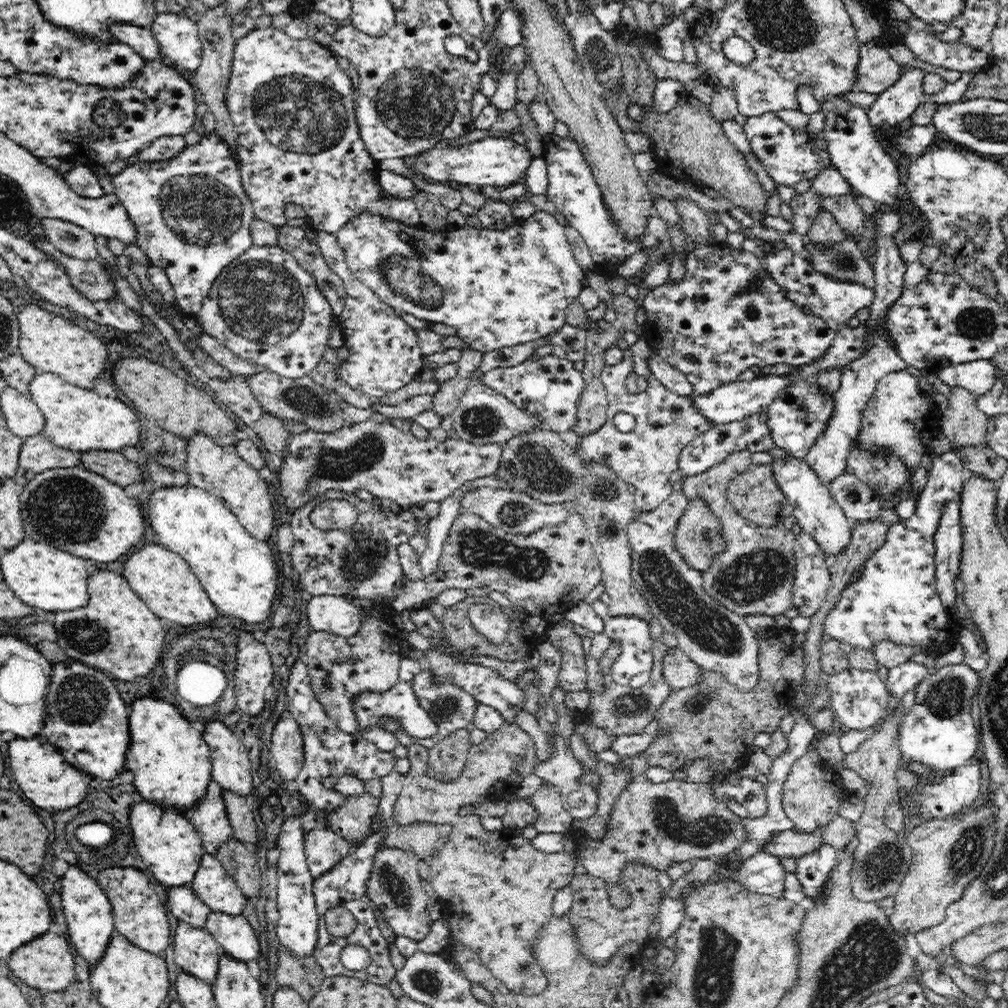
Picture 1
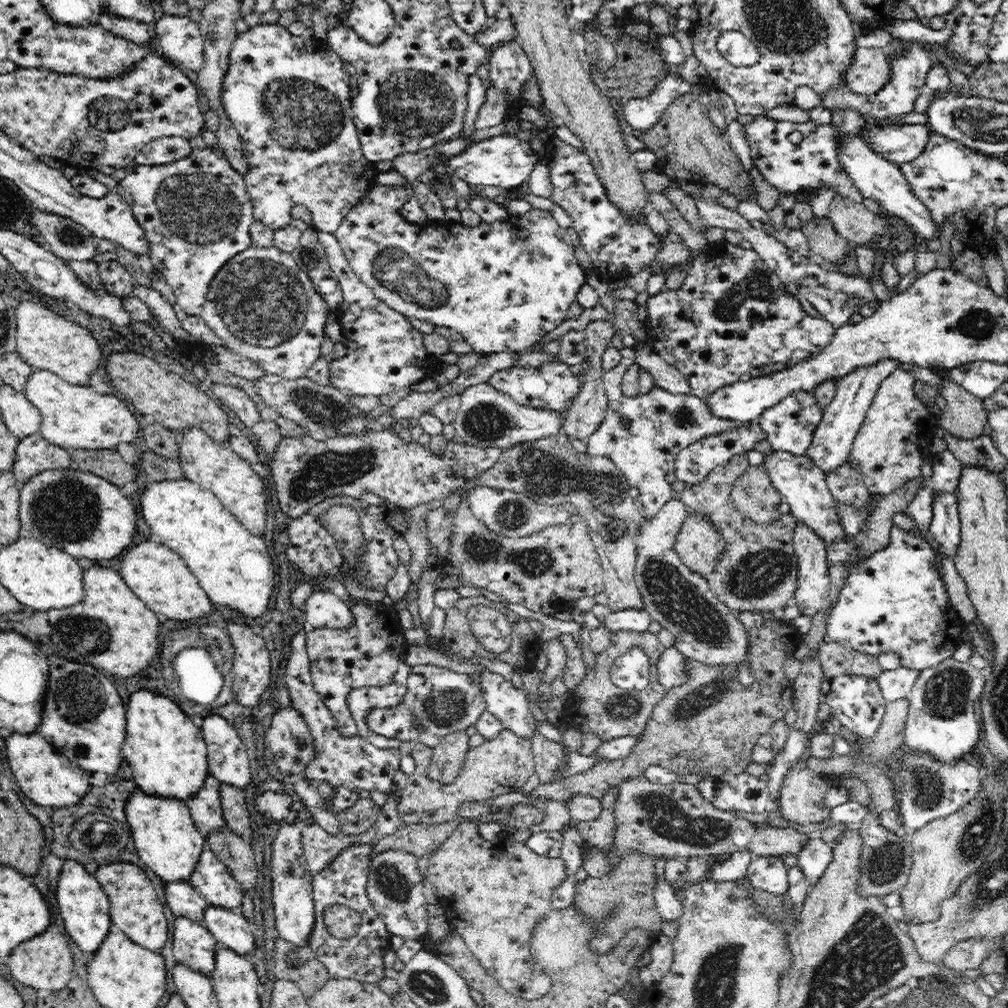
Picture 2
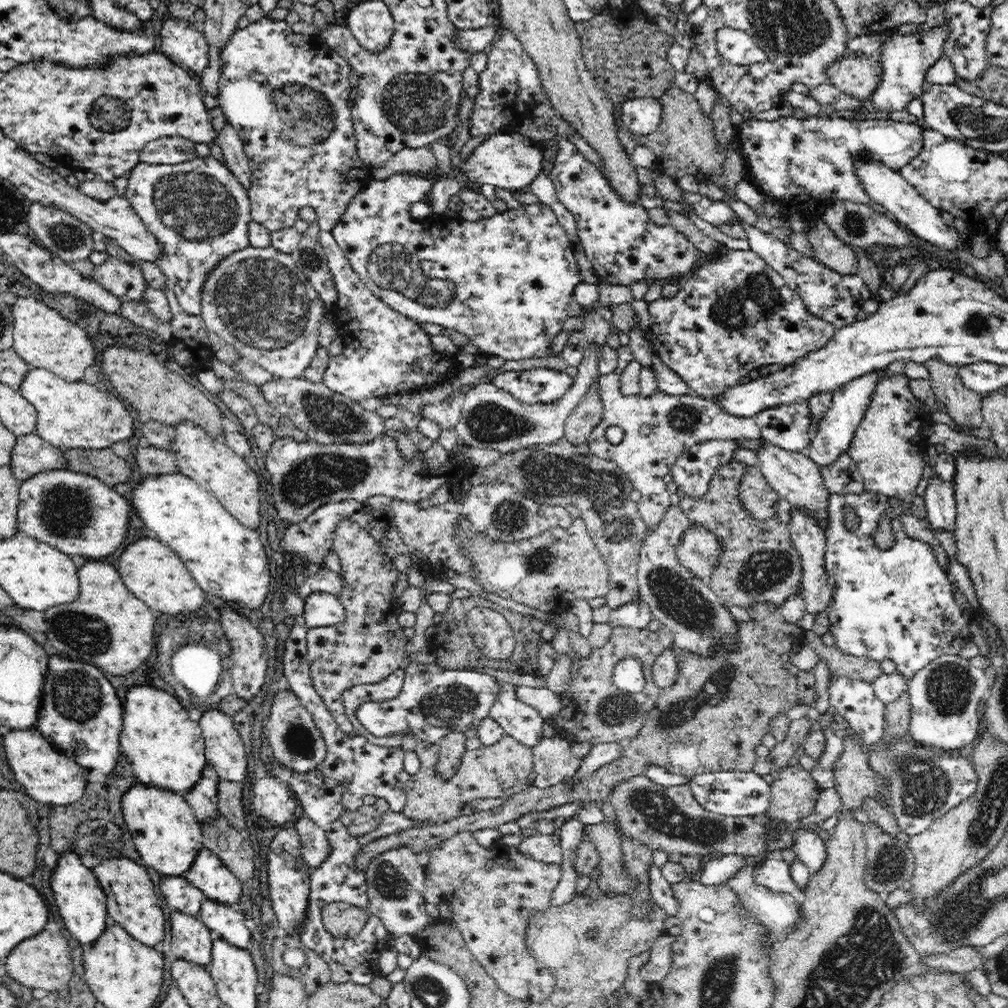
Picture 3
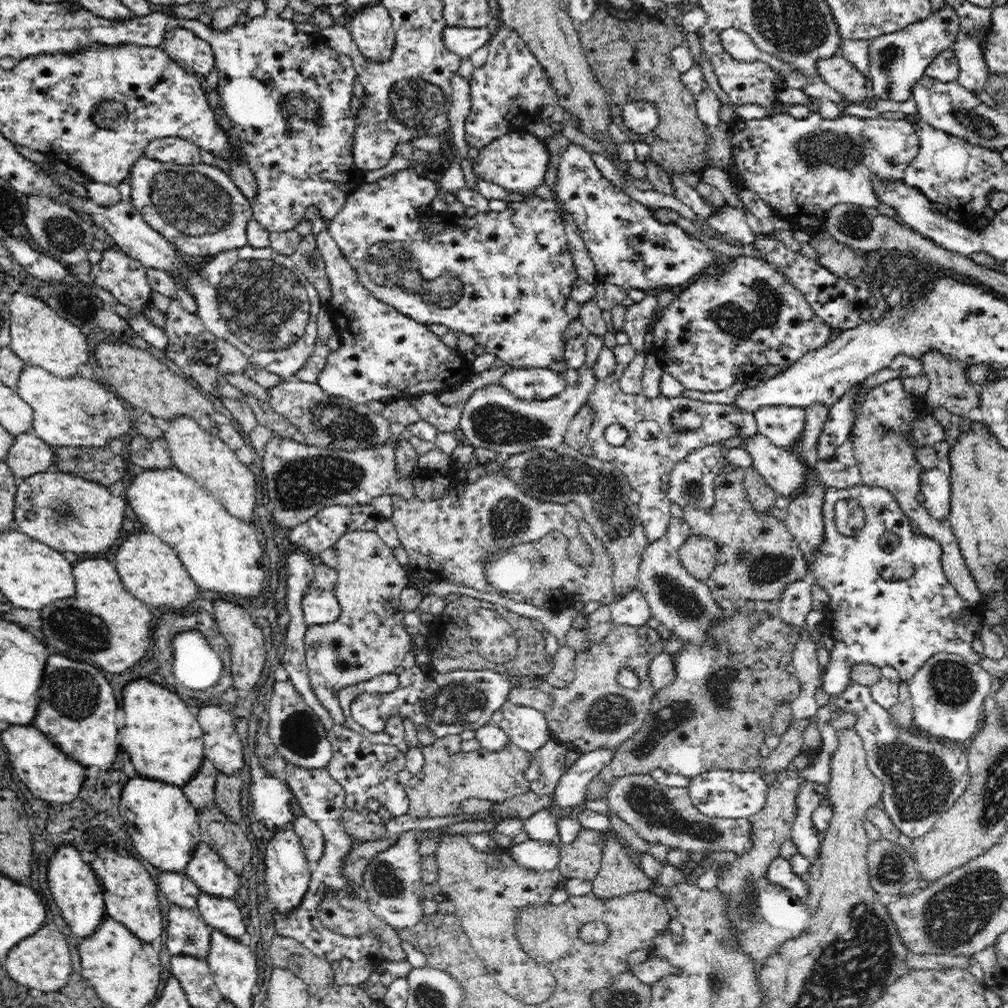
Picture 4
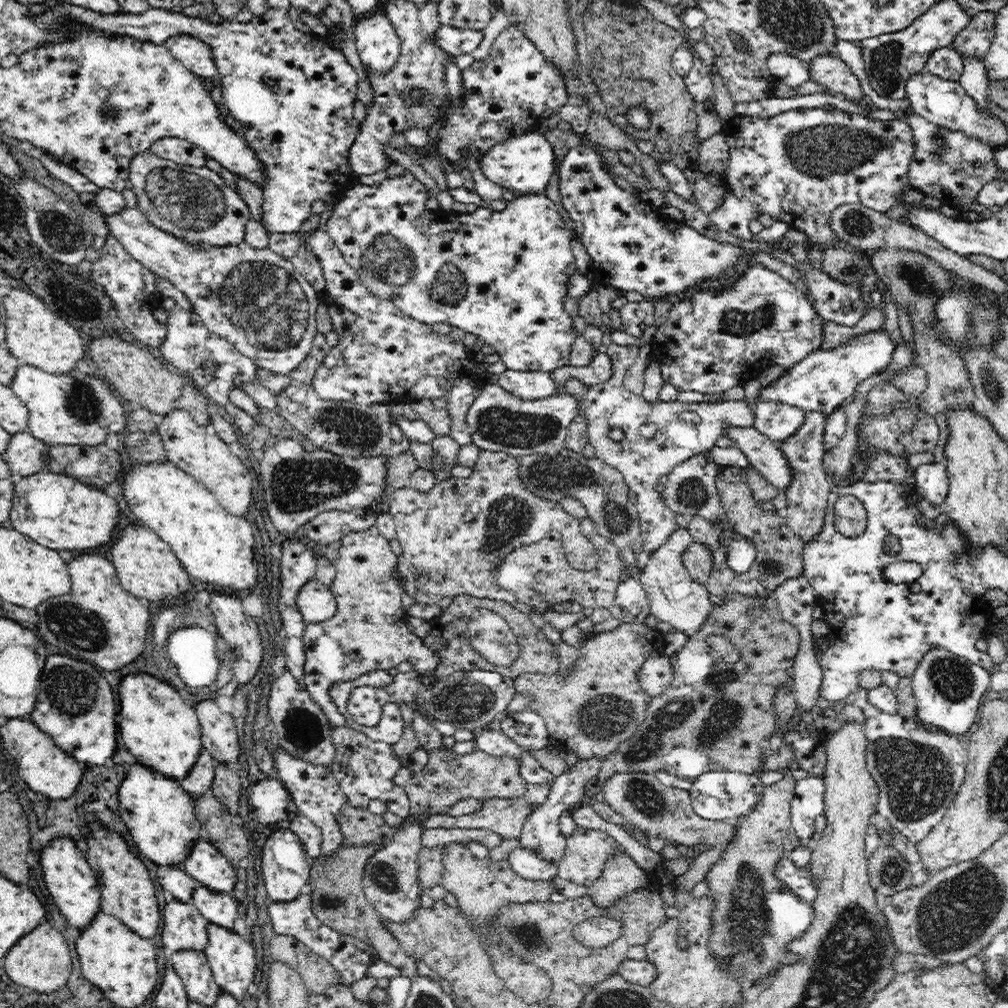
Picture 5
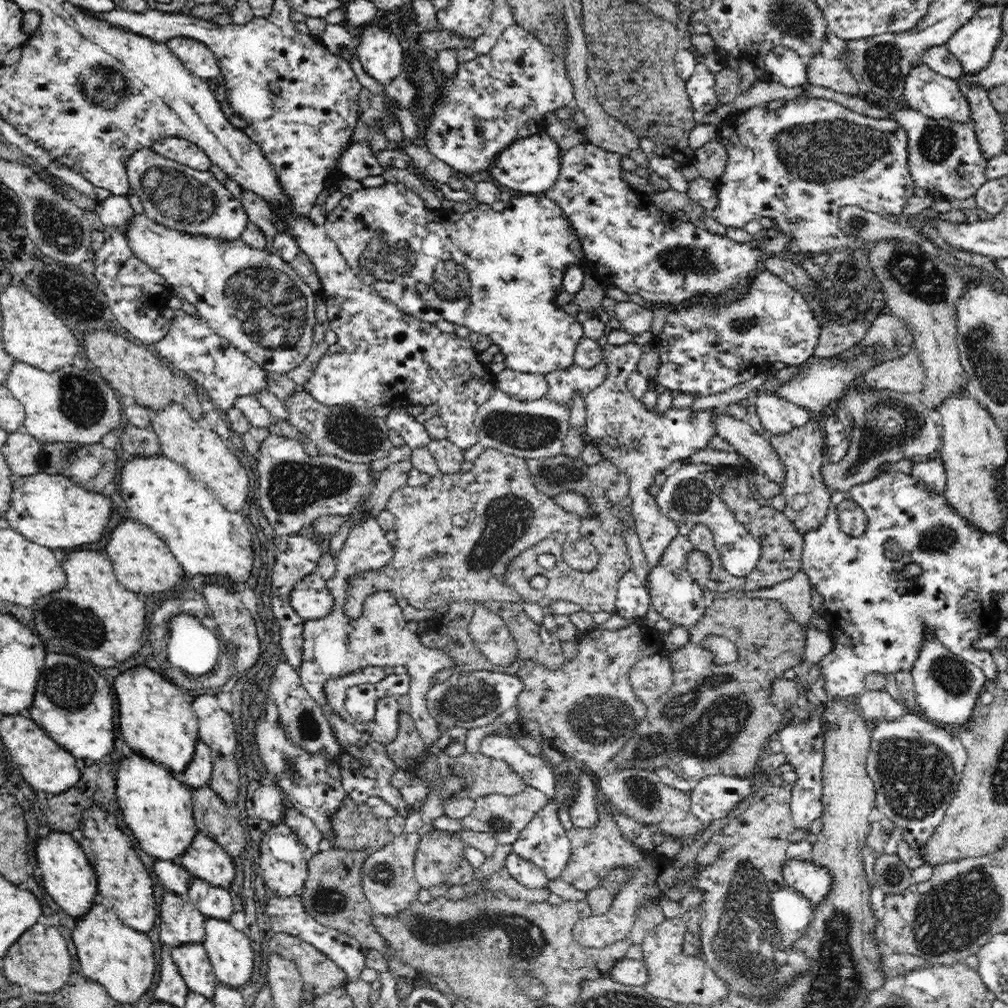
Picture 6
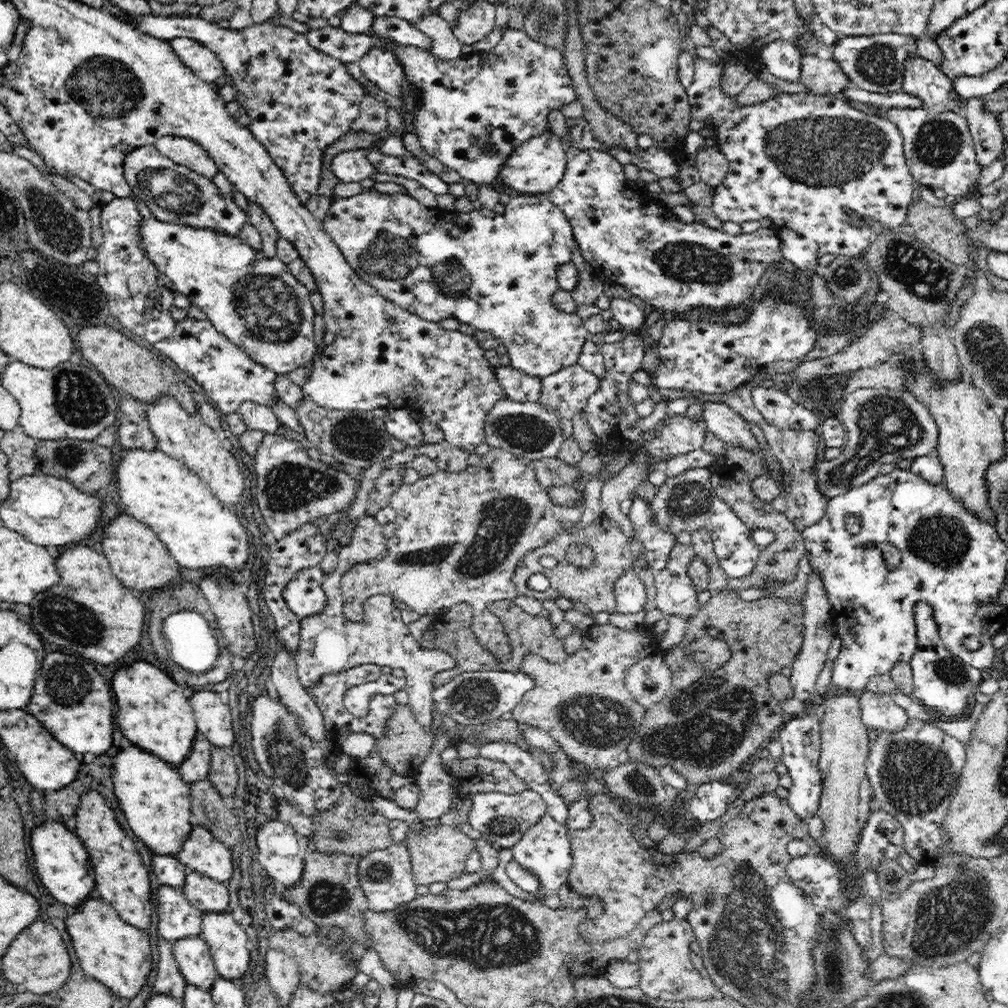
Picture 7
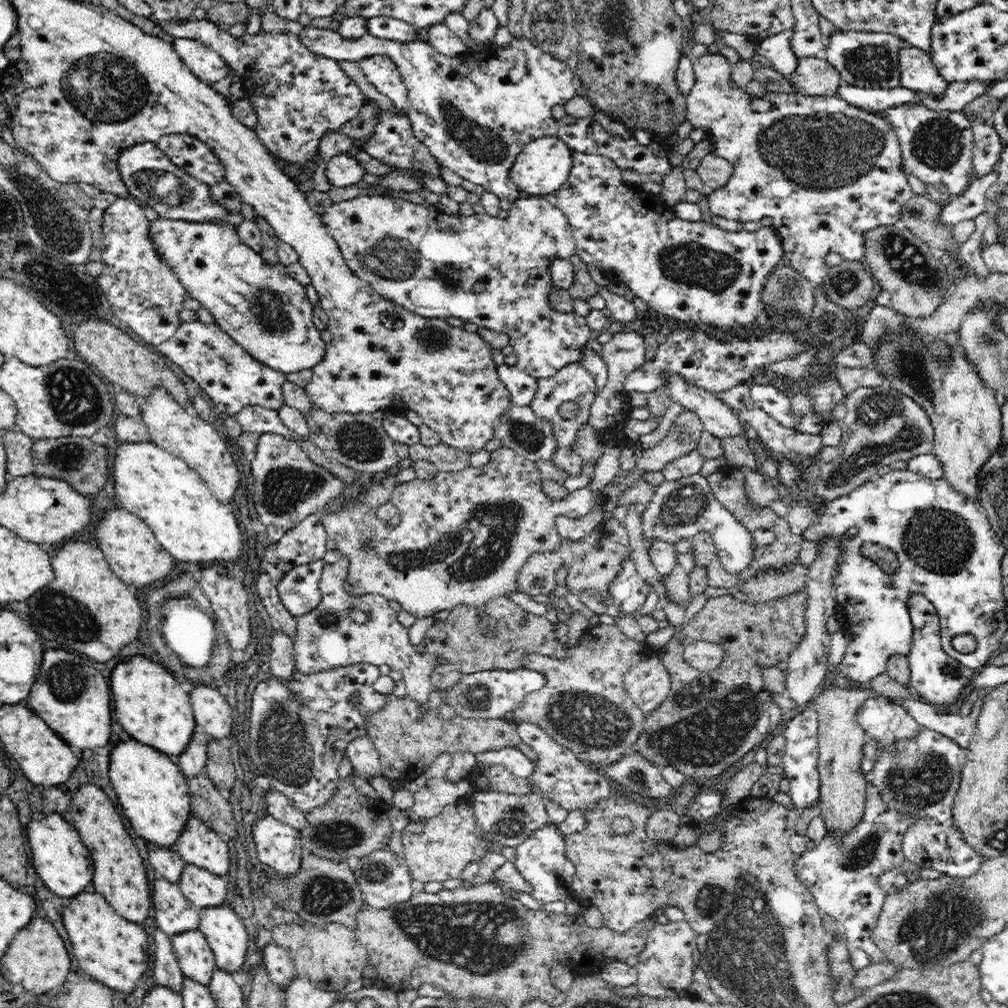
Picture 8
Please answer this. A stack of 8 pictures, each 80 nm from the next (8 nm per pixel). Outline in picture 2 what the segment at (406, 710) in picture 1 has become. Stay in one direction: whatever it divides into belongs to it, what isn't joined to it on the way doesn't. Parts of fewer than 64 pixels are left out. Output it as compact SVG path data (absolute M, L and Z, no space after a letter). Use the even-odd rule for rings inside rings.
M401 662L392 684L384 687L356 688L347 696L347 703L352 718L357 724L358 735L366 737L369 742L382 750L399 746L398 739L386 738L376 734L368 725L368 714L380 708L392 708L404 704L408 694L408 676L411 675L412 666L408 667Z

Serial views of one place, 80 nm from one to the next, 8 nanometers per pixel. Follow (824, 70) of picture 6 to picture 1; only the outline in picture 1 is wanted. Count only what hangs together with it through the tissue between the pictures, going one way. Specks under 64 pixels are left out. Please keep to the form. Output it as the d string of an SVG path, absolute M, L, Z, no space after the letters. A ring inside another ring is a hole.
M864 43L860 46L855 90L879 95L899 80L902 71L884 47Z

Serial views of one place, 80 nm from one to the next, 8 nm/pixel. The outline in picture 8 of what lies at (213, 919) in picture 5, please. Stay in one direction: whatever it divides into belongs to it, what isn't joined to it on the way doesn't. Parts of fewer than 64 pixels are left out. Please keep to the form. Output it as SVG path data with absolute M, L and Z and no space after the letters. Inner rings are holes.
M185 865L178 886L196 909L216 908L226 903L226 878L204 868Z

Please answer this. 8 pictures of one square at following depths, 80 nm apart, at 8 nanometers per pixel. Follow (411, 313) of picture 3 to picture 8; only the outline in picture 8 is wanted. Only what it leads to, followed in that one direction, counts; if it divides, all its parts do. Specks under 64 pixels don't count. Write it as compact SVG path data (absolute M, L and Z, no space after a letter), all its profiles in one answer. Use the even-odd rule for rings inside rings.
M369 194L367 196L358 196L353 200L346 200L346 202L332 203L330 208L321 215L321 219L327 228L328 234L332 235L332 238L337 242L346 260L346 265L350 267L352 273L370 284L378 294L424 318L446 319L449 316L455 316L460 320L464 320L465 323L476 324L479 327L508 335L508 344L512 345L513 353L517 356L516 367L539 380L554 376L560 368L566 367L567 364L578 363L582 354L581 348L586 346L585 344L588 342L590 334L592 334L592 329L588 327L585 317L573 311L570 313L556 312L548 300L550 289L554 287L550 270L552 263L555 260L566 260L575 253L575 240L567 216L552 205L546 197L541 196L520 198L518 201L512 202L508 212L509 214L505 219L490 216L487 213L471 216L452 216L440 210L430 212L424 206L413 204L408 200Z

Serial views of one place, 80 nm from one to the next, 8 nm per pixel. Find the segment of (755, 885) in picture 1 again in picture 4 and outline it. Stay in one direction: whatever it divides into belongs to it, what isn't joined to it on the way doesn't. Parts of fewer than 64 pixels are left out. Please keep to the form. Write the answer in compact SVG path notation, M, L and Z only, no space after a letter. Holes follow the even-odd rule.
M776 857L765 870L765 878L773 887L786 889L793 897L805 902L808 897L806 878L792 871L790 861L784 857Z

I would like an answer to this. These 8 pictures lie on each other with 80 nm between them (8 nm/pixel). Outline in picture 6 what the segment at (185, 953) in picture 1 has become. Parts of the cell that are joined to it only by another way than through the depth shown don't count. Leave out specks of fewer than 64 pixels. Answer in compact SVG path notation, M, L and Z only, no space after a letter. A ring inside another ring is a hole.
M165 890L160 904L161 944L170 948L202 943L205 937L205 916L184 896Z

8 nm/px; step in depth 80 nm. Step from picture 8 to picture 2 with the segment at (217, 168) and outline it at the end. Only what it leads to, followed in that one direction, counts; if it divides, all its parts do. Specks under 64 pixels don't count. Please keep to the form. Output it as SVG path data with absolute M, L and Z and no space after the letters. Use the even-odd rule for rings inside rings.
M163 137L146 147L135 157L137 165L169 164L193 154L194 149L188 139L183 137Z

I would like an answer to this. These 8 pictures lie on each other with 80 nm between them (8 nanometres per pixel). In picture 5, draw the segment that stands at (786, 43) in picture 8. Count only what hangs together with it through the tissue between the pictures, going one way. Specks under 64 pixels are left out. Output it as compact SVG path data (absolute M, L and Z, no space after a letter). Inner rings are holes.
M786 52L769 54L766 70L769 71L771 76L778 77L781 84L789 88L795 89L798 85L812 80L809 74L809 66Z

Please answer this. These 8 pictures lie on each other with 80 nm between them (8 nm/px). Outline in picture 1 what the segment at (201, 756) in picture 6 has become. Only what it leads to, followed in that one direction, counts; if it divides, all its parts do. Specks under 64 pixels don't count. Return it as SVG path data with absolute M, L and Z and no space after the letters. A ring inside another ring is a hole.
M210 779L204 798L201 798L187 815L200 835L203 849L212 855L218 847L233 838L233 828L227 817L223 788Z

